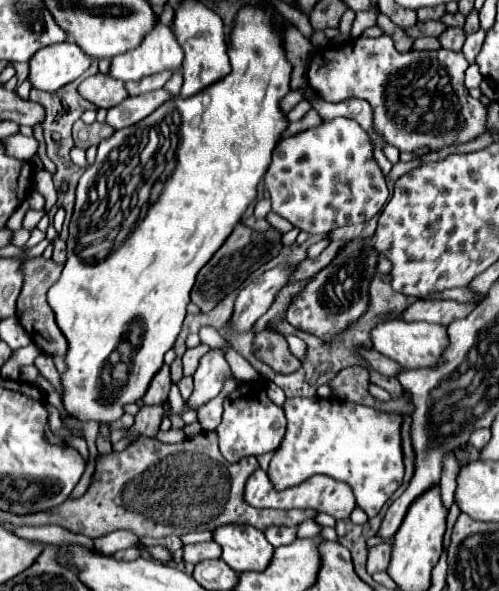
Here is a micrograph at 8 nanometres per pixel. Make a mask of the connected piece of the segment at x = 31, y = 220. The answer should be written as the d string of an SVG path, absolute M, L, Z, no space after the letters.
M29 209L27 211L27 215L25 215L25 219L23 219L23 229L27 229L27 231L33 231L35 227L37 227L37 223L39 223L39 219L45 215L45 211L35 211L35 209Z

